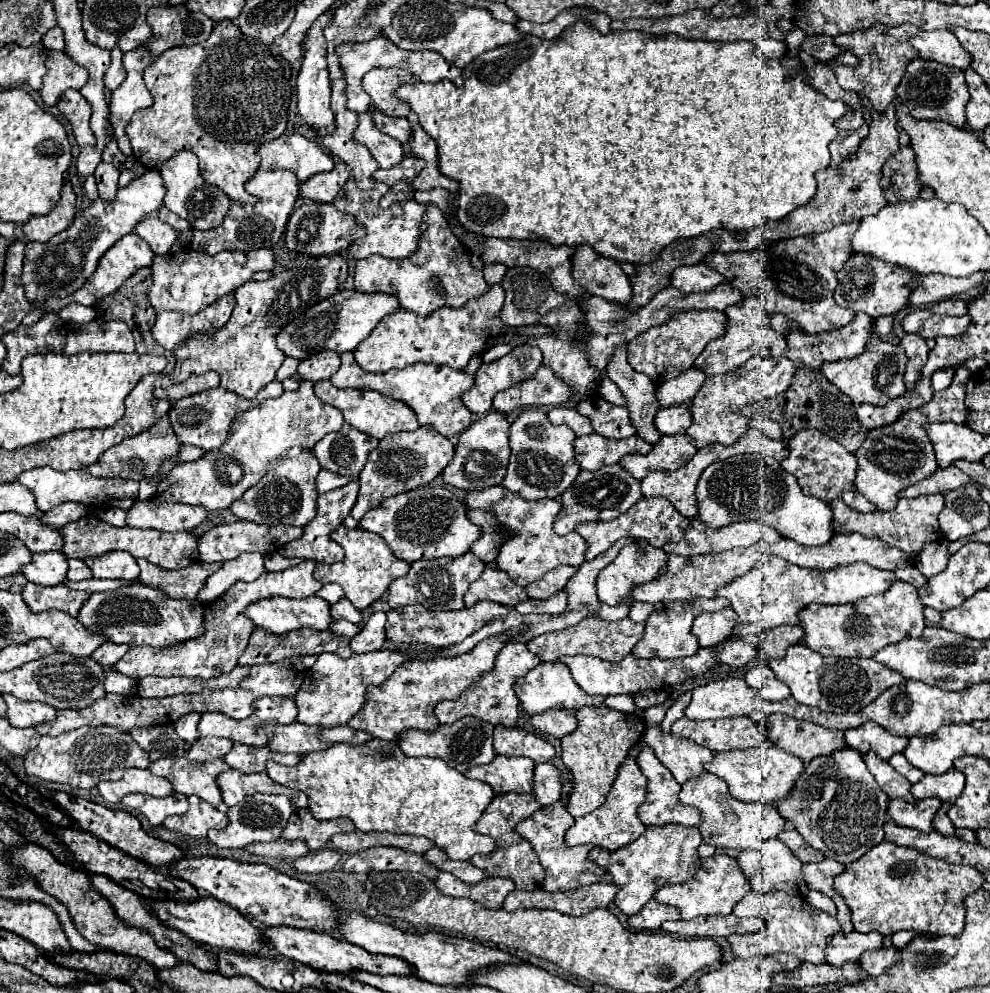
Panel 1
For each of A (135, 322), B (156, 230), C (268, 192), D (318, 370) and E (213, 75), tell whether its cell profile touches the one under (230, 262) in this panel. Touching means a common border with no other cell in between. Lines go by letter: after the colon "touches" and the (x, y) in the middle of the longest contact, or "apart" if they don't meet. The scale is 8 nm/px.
A: touches (148, 289)
B: touches (162, 254)
C: touches (229, 250)
D: apart
E: apart

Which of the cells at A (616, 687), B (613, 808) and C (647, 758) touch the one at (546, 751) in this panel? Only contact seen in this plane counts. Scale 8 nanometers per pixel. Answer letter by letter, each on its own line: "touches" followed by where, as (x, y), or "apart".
A: apart
B: apart
C: apart

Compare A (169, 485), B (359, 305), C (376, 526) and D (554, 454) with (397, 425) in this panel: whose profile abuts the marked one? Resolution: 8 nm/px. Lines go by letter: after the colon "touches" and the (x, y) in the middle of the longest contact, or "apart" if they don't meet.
A: touches (328, 403)
B: apart
C: apart
D: apart

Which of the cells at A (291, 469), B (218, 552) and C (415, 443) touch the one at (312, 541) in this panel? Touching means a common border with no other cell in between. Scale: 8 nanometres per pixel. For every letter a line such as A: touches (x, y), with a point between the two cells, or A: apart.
A: touches (316, 511)
B: touches (291, 540)
C: touches (357, 496)

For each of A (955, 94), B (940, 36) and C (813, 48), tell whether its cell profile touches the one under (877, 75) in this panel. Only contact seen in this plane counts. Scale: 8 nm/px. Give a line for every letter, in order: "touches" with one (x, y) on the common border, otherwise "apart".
A: touches (903, 74)
B: touches (913, 45)
C: touches (836, 45)

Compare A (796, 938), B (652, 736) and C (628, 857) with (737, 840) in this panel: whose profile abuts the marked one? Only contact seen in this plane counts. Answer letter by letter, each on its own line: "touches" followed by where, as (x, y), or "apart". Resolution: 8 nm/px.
A: apart
B: touches (693, 777)
C: touches (700, 834)

